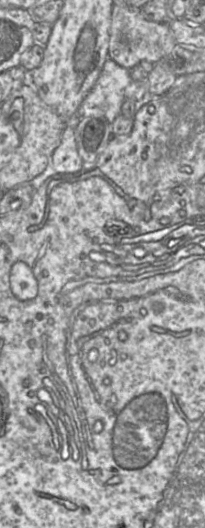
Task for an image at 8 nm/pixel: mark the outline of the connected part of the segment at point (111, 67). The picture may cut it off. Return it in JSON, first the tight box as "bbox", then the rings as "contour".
{"bbox":[76,59,132,123],"contour":[[[107,59],[101,74],[80,105],[76,117],[103,116],[110,123],[120,115],[121,105],[127,98],[127,88],[132,82],[130,71],[112,59]]]}

